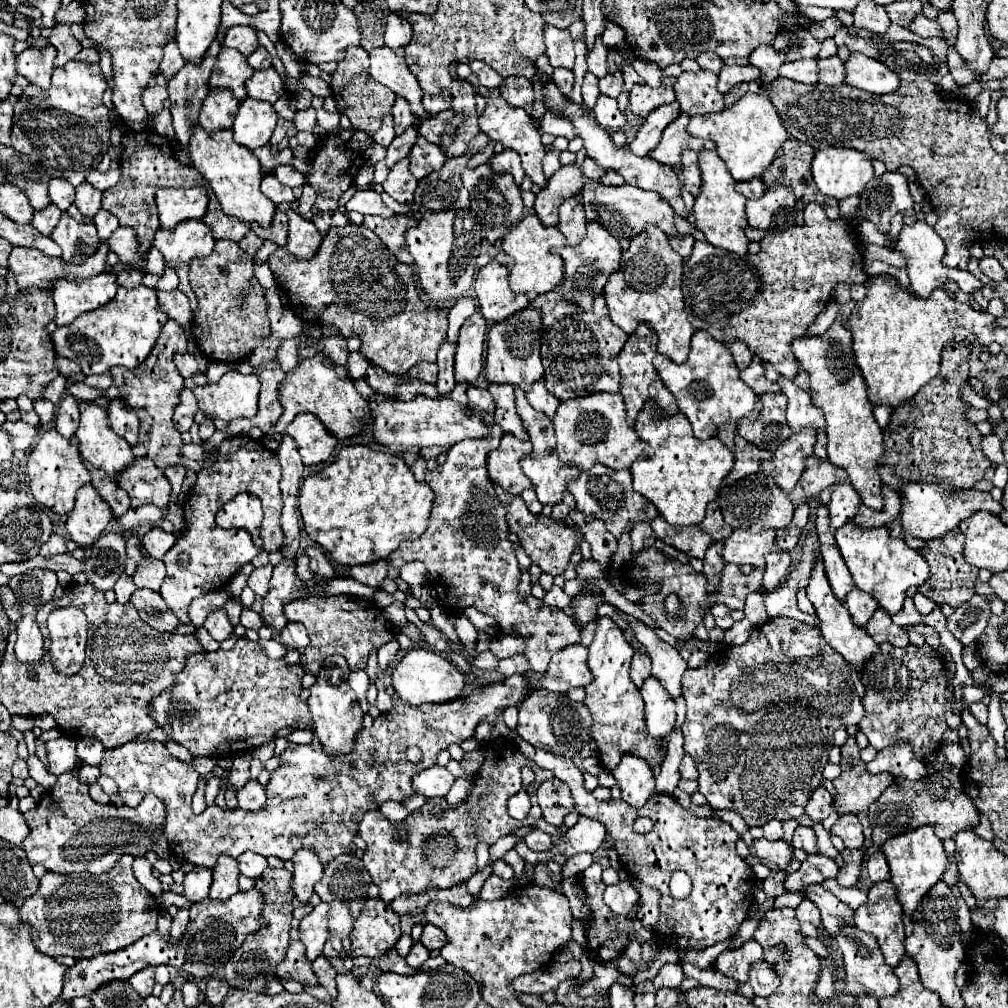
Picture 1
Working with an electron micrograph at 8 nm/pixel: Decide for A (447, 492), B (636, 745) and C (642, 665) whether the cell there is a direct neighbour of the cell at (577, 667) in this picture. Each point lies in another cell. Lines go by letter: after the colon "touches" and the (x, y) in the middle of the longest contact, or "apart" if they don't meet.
A: touches (555, 652)
B: touches (588, 668)
C: apart

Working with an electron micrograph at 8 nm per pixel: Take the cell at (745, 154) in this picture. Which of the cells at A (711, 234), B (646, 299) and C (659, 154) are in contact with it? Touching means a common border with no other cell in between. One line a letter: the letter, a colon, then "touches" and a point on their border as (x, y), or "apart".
A: touches (724, 164)
B: apart
C: touches (698, 137)

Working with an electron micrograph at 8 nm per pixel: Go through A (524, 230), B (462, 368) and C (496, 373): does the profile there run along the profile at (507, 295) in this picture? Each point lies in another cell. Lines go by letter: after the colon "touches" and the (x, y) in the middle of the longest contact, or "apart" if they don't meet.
A: touches (511, 288)
B: touches (483, 316)
C: touches (511, 315)

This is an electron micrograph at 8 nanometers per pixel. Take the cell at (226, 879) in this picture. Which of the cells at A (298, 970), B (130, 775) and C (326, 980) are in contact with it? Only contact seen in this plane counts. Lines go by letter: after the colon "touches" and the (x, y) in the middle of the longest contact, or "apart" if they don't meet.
A: apart
B: touches (223, 855)
C: apart

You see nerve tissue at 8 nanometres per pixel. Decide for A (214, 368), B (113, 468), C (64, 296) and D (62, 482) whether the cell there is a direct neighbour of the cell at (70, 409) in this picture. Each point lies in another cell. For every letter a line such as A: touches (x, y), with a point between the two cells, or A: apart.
A: apart
B: touches (79, 417)
C: apart
D: touches (62, 435)

